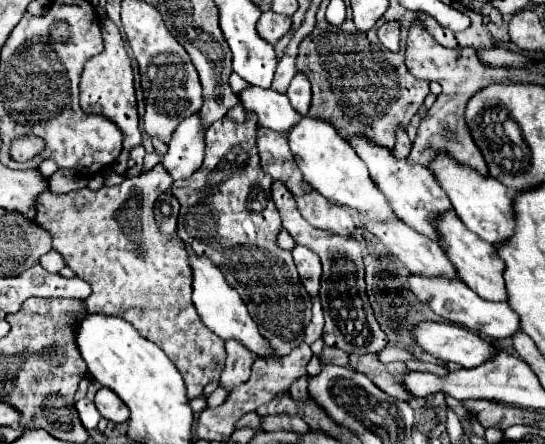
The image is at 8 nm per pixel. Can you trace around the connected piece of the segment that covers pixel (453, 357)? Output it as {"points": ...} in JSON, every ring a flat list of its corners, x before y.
{"points":[[420,321,410,329,410,337,436,359,458,363,464,369,478,367,494,357,494,347,490,343,454,323]]}

